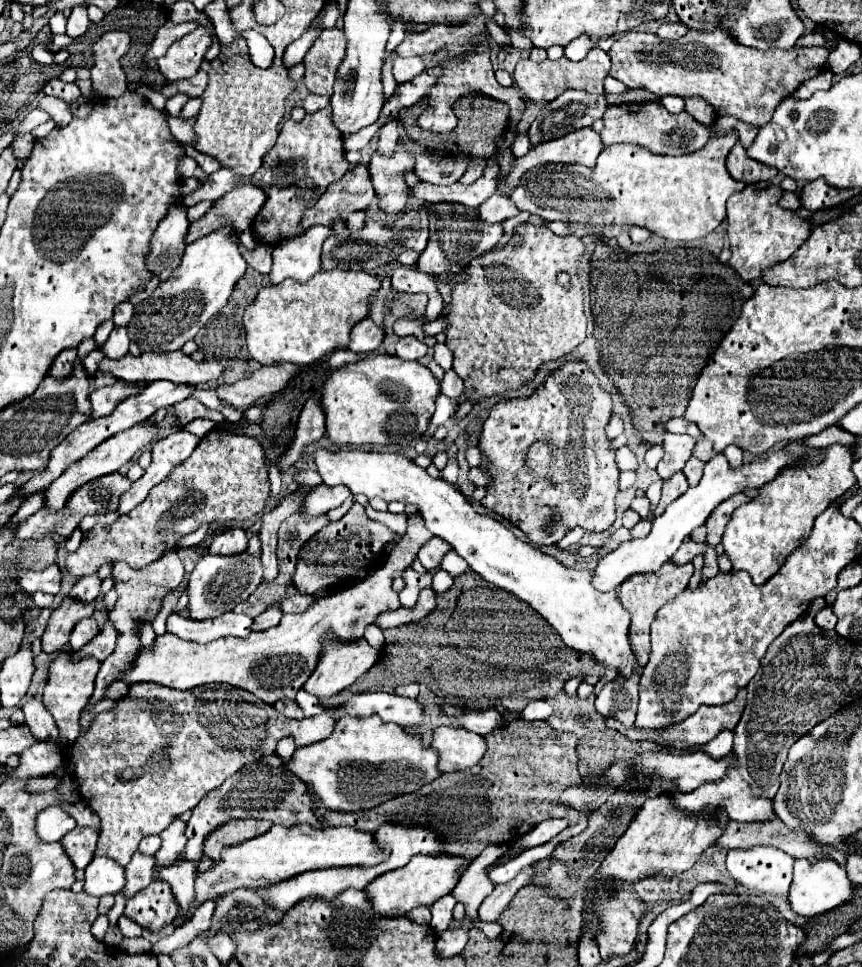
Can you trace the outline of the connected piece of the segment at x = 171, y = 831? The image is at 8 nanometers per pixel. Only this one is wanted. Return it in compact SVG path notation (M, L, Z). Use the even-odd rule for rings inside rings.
M173 820L169 824L169 828L165 828L161 834L161 840L163 840L163 846L161 850L155 854L155 862L159 866L165 866L165 864L173 864L179 860L179 854L183 852L185 848L185 822L181 820Z

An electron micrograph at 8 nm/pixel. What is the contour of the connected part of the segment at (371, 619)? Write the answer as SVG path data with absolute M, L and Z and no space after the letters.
M415 512L409 516L409 526L405 536L397 540L385 564L369 574L359 584L341 590L333 596L317 598L307 612L303 614L283 614L279 626L251 632L245 638L217 638L209 644L195 644L181 640L173 634L157 636L153 650L141 650L133 668L123 676L127 684L135 682L155 682L177 690L189 690L203 684L225 682L237 688L245 688L261 698L265 704L275 704L277 700L289 702L295 700L295 694L301 690L305 680L313 674L319 654L323 650L325 636L333 634L343 642L357 642L363 638L363 632L369 624L377 622L377 616L389 610L397 610L399 596L393 590L393 580L403 574L405 568L413 564L419 548L429 542L433 534L425 528L421 514Z

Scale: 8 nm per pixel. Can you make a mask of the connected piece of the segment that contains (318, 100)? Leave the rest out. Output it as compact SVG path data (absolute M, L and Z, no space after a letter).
M307 94L301 106L305 108L305 112L317 112L317 110L325 108L325 104L329 104L329 98L323 98L323 96L315 96L315 94Z

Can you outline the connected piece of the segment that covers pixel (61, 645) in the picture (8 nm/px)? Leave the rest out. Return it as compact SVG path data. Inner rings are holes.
M65 598L61 602L61 606L57 610L53 610L51 618L49 618L49 624L41 636L41 648L43 652L47 654L57 654L61 650L67 648L69 644L69 634L73 630L73 626L87 618L87 616L93 616L95 612L95 604L81 604L77 600L71 600L71 598Z

